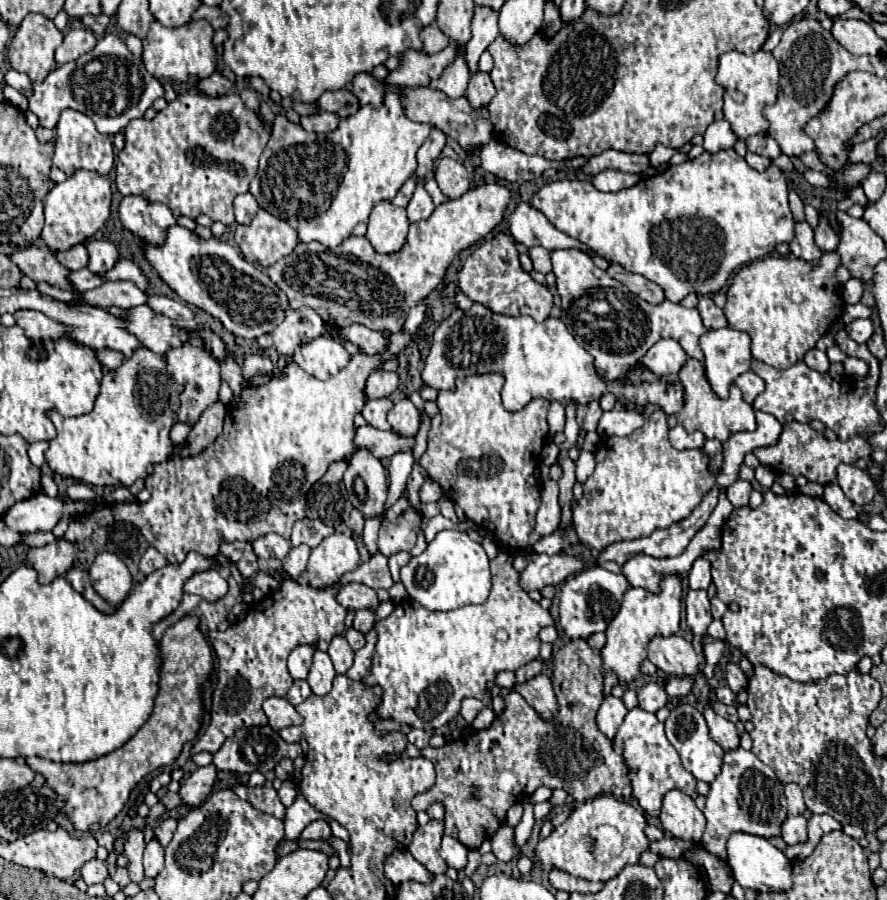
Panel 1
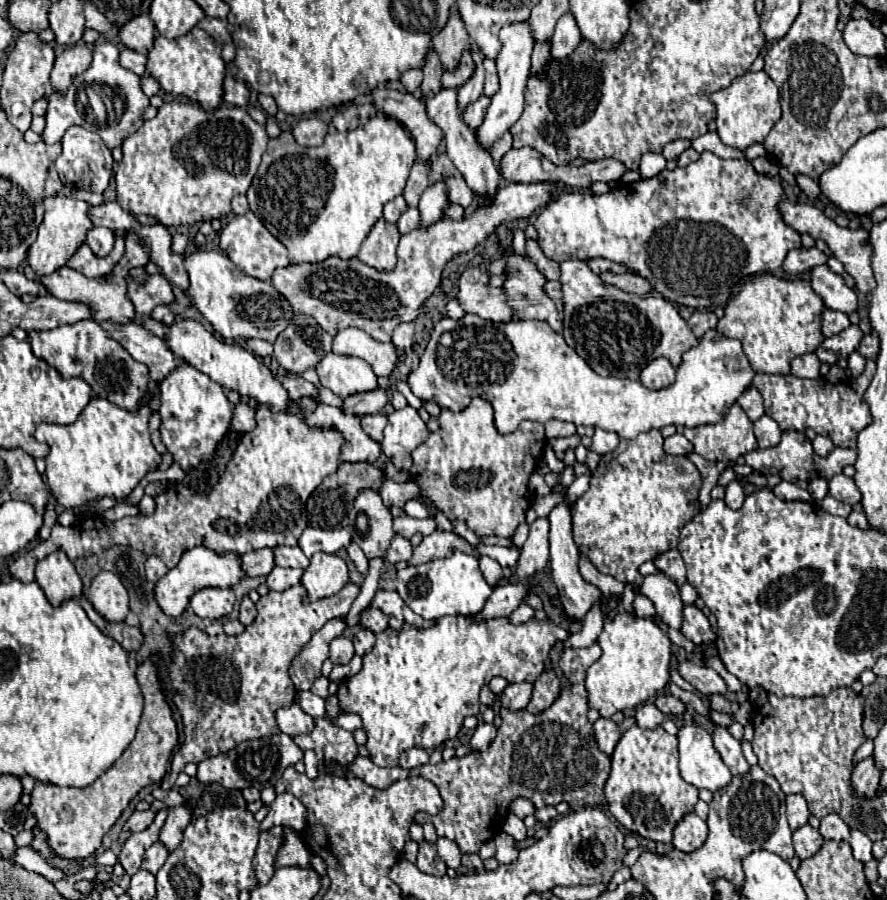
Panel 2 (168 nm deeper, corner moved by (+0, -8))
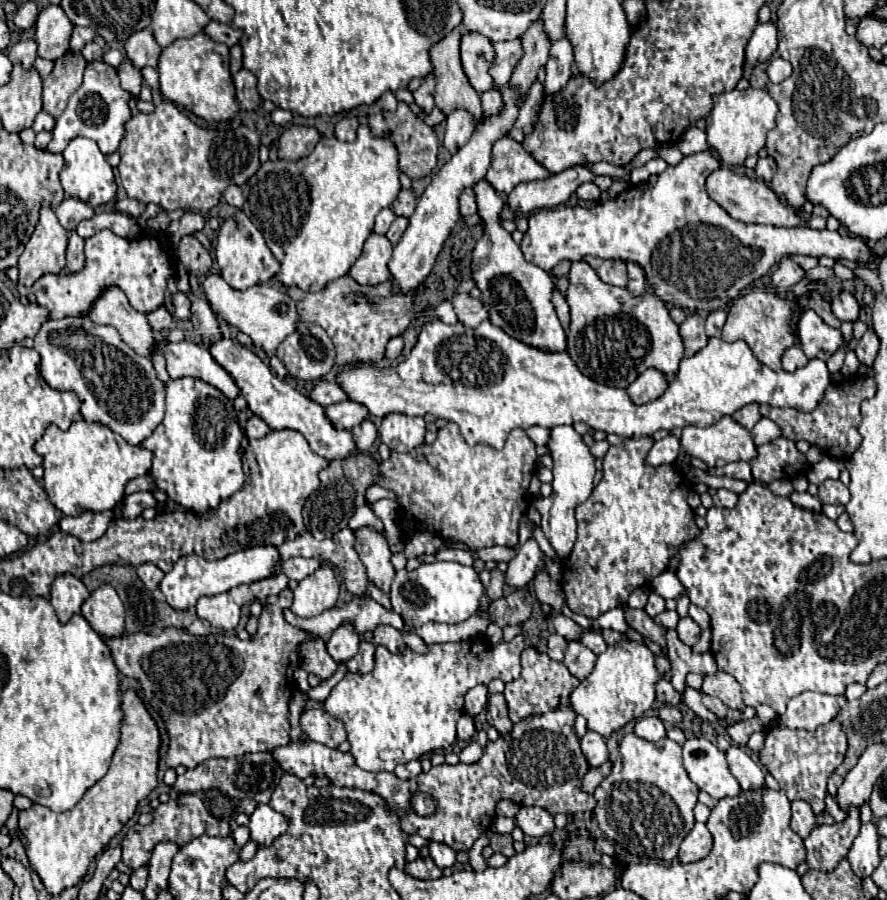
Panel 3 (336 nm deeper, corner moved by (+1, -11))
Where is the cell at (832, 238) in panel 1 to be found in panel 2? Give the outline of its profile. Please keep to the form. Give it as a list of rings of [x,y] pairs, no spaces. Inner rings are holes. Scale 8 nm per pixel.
[[[817,247],[813,249],[793,249],[787,253],[783,261],[783,271],[787,275],[801,275],[805,271],[811,271],[817,265],[823,265],[827,261],[827,255],[821,253]]]

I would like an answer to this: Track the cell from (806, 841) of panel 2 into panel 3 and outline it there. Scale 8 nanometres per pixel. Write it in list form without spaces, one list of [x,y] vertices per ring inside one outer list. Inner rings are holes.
[[[850,806],[844,822],[832,826],[816,826],[804,840],[806,864],[814,870],[834,870],[836,864],[846,858],[854,838],[860,830],[860,808]]]

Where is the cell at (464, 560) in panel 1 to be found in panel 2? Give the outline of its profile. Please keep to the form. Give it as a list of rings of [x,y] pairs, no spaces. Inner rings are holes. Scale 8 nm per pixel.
[[[453,551],[453,555],[445,559],[399,569],[395,583],[403,601],[423,619],[439,619],[445,615],[475,615],[483,609],[493,591],[479,571],[479,561],[473,555],[465,555],[461,551]]]

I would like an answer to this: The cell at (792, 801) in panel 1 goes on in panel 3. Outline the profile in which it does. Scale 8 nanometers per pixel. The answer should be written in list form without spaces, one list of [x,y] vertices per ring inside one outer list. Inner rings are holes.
[[[794,800],[794,802],[792,802],[790,828],[792,828],[800,838],[806,838],[814,826],[816,826],[816,816],[814,816],[810,804],[806,804],[804,800]]]

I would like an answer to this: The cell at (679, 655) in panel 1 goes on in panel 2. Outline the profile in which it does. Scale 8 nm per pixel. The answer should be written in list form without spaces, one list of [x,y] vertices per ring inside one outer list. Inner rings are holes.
[[[681,661],[679,673],[685,681],[689,681],[703,695],[713,695],[713,693],[725,695],[727,693],[727,683],[723,681],[723,677],[703,663],[697,665],[693,661]]]

